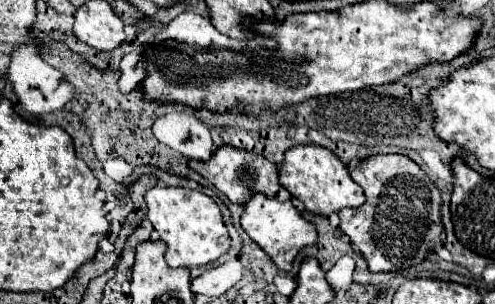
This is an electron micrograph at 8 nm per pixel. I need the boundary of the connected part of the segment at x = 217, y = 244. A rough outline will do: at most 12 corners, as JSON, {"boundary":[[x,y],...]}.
{"boundary":[[154,186],[148,220],[172,268],[230,248],[218,204],[200,190]]}

